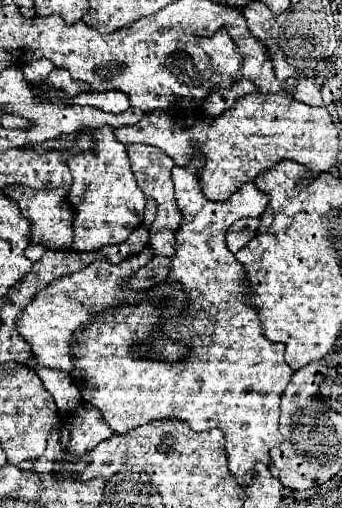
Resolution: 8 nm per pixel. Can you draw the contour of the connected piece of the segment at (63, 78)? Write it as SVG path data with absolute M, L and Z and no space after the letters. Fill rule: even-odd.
M54 69L46 83L52 85L54 89L62 89L62 91L66 91L68 95L78 95L78 93L90 91L90 87L88 87L86 83L76 83L76 81L70 77L70 73L64 71L64 69Z

